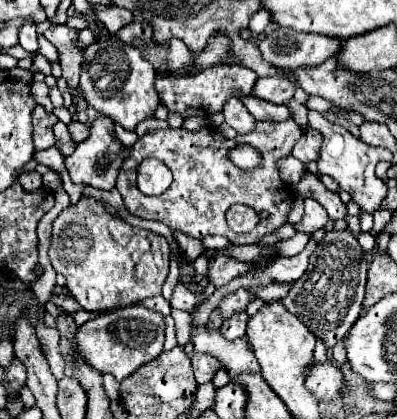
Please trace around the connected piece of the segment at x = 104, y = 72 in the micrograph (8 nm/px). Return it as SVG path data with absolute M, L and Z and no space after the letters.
M107 27L99 29L95 35L95 43L85 47L85 67L81 67L81 91L85 101L95 107L95 111L109 115L121 127L133 131L137 123L153 117L159 107L159 95L155 89L157 71L151 67L147 59L143 59L141 51L123 43Z

